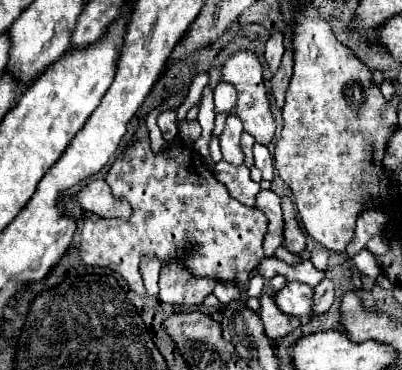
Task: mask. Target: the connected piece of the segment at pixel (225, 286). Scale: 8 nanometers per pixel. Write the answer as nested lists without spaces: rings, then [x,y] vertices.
[[[217,282],[213,294],[224,305],[228,305],[233,301],[239,302],[241,299],[239,287],[228,282]]]

